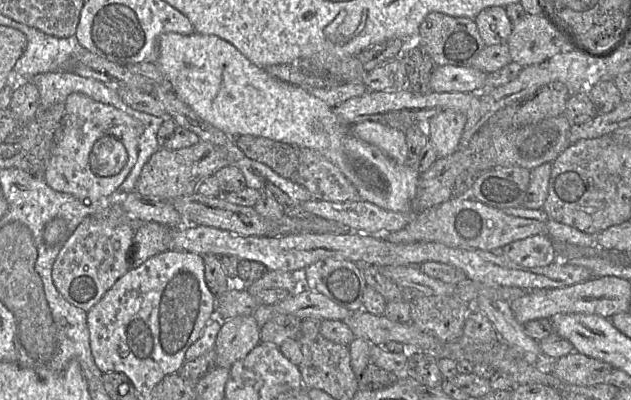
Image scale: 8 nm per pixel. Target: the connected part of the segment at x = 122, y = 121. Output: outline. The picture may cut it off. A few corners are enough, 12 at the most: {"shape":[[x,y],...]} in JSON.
{"shape":[[81,93],[65,101],[44,175],[91,202],[118,194],[144,125]]}

